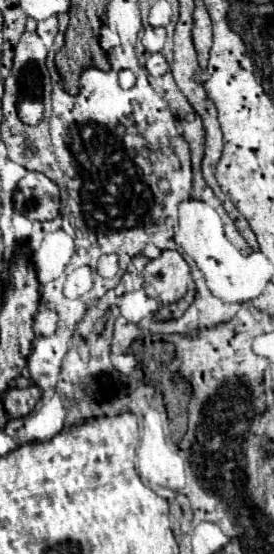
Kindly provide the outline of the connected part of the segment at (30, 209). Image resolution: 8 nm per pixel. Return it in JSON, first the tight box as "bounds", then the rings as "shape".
{"bounds":[19,171,59,221],"shape":[[[29,171],[25,181],[19,181],[21,211],[27,219],[49,221],[59,215],[59,187],[45,179],[43,173]]]}

